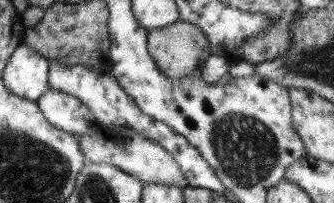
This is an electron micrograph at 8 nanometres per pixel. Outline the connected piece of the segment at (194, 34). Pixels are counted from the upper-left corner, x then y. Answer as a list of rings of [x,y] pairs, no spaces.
[[[180,19],[167,27],[148,30],[148,52],[161,73],[173,81],[198,73],[212,54],[206,35],[196,25]]]

